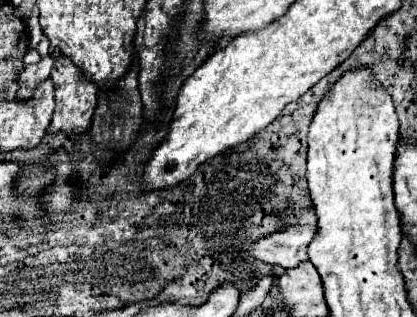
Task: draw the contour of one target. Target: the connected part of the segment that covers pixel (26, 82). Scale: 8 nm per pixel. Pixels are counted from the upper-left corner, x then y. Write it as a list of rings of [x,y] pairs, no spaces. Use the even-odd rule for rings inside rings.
[[[49,55],[49,57],[45,57],[45,59],[41,59],[39,63],[23,69],[23,73],[21,73],[21,77],[19,77],[19,91],[17,91],[17,99],[19,99],[19,101],[31,99],[31,95],[35,93],[35,87],[37,87],[43,79],[49,79],[49,73],[51,73],[51,69],[53,69],[53,63],[55,63],[55,57]]]

